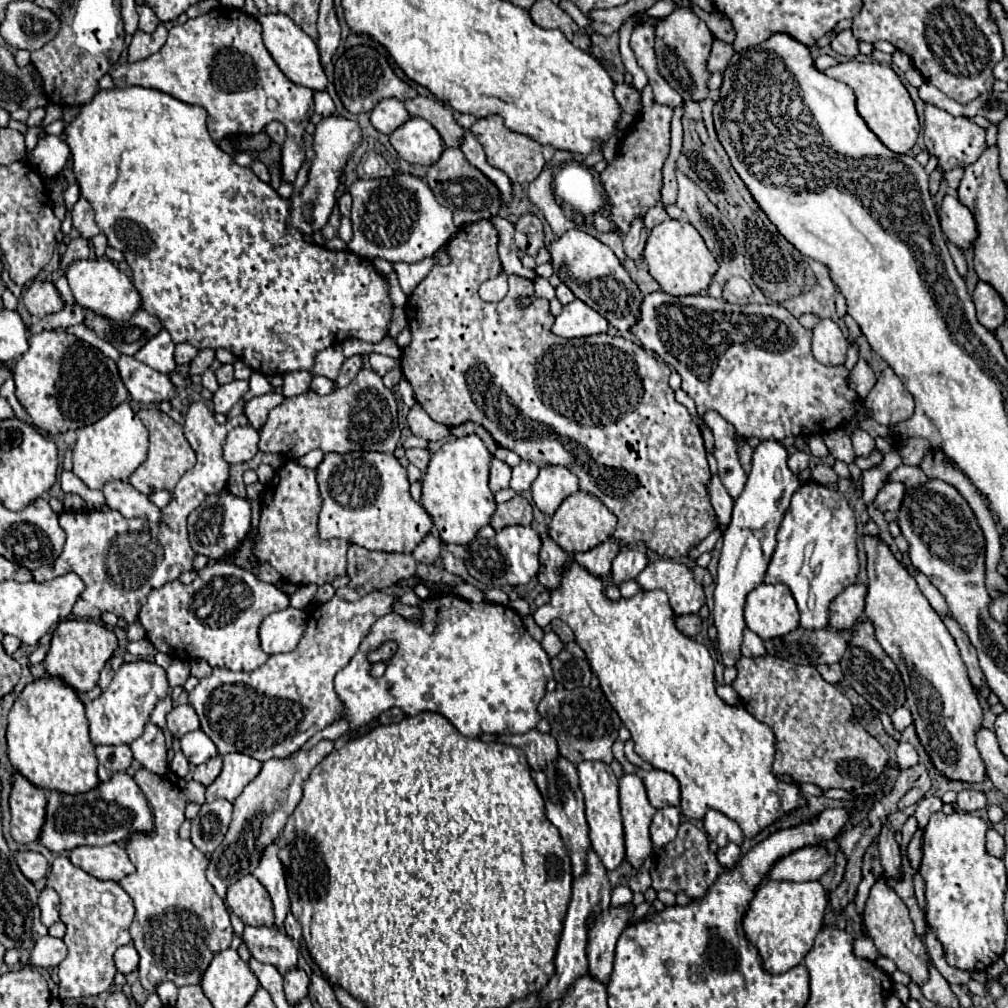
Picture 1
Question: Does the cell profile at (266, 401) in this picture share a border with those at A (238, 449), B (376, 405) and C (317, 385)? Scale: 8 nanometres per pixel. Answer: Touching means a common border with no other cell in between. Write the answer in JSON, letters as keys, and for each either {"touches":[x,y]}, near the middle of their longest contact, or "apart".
{"A":{"touches":[253,427]},"B":{"touches":[269,413]},"C":"apart"}

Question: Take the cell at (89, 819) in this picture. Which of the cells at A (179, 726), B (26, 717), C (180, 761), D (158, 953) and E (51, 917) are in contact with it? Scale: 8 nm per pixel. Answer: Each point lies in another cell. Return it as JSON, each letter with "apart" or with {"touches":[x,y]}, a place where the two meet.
{"A":"apart","B":{"touches":[74,794]},"C":"apart","D":{"touches":[149,806]},"E":"apart"}

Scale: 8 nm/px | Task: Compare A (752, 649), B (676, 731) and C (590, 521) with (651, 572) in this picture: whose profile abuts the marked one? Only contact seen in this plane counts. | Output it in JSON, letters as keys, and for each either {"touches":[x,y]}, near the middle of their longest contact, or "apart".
{"A":"apart","B":{"touches":[665,594]},"C":"apart"}

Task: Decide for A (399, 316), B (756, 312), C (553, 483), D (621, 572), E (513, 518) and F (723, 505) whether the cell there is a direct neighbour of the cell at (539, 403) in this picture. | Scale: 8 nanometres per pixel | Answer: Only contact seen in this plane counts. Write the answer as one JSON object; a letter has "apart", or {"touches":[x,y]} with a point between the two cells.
{"A":{"touches":[406,316]},"B":{"touches":[657,356]},"C":{"touches":[565,468]},"D":{"touches":[631,545]},"E":"apart","F":{"touches":[710,502]}}

